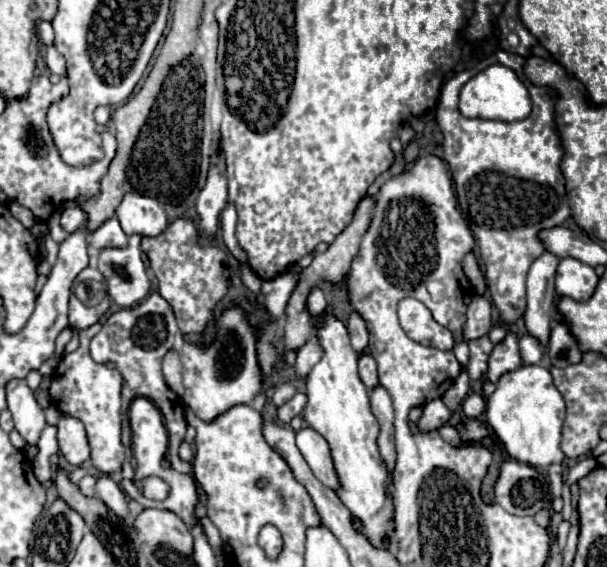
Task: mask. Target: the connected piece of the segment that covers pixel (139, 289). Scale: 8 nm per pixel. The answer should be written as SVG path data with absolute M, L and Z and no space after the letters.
M138 234L130 236L126 248L106 248L100 252L98 270L106 278L110 298L122 308L130 308L130 304L140 302L150 292L150 278L140 256Z

